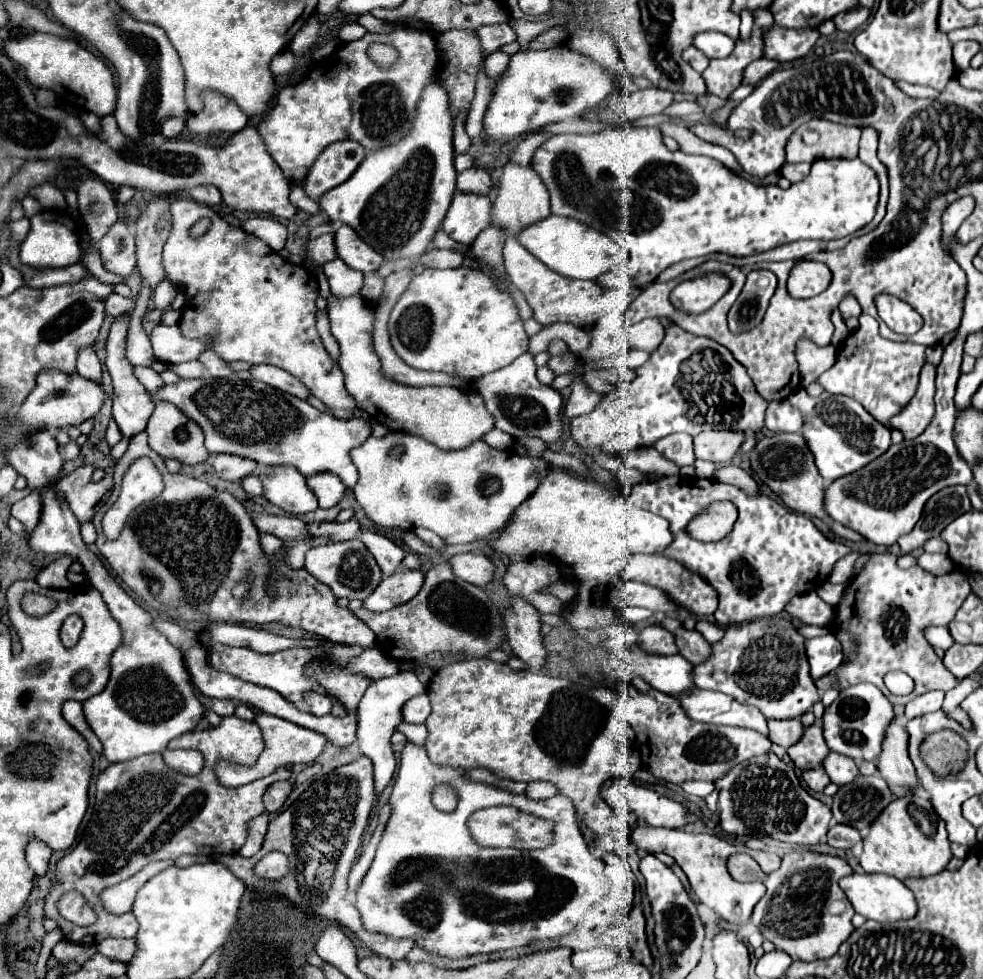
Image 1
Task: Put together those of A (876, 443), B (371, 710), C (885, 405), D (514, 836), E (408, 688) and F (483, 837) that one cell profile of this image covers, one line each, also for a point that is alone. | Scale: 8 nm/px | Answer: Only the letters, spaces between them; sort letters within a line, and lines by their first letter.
A
B E
C
D F

